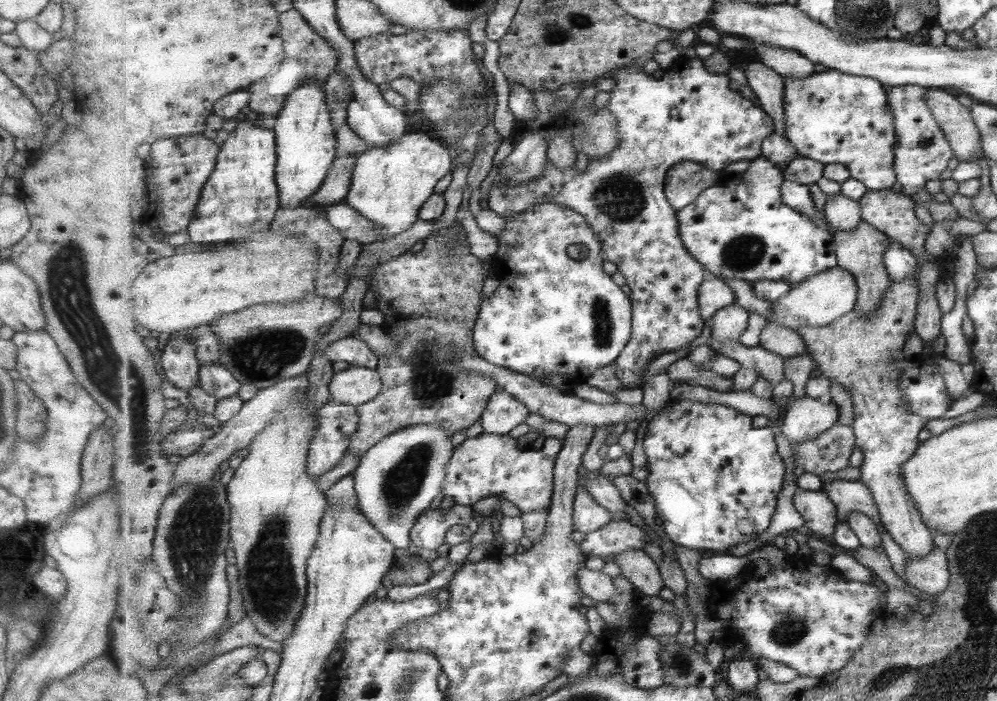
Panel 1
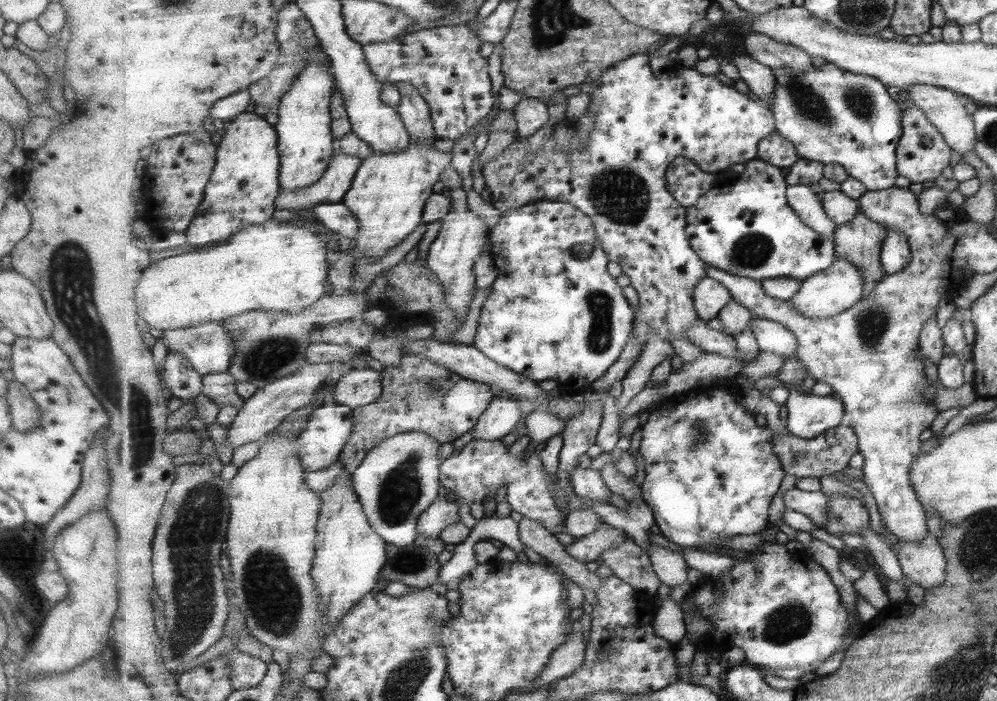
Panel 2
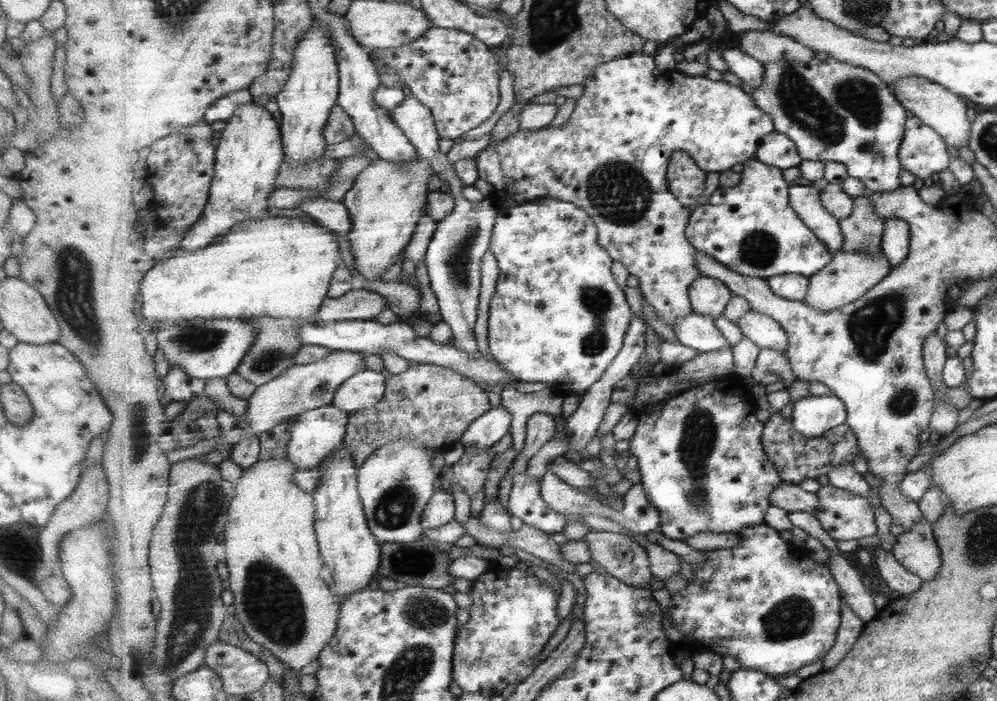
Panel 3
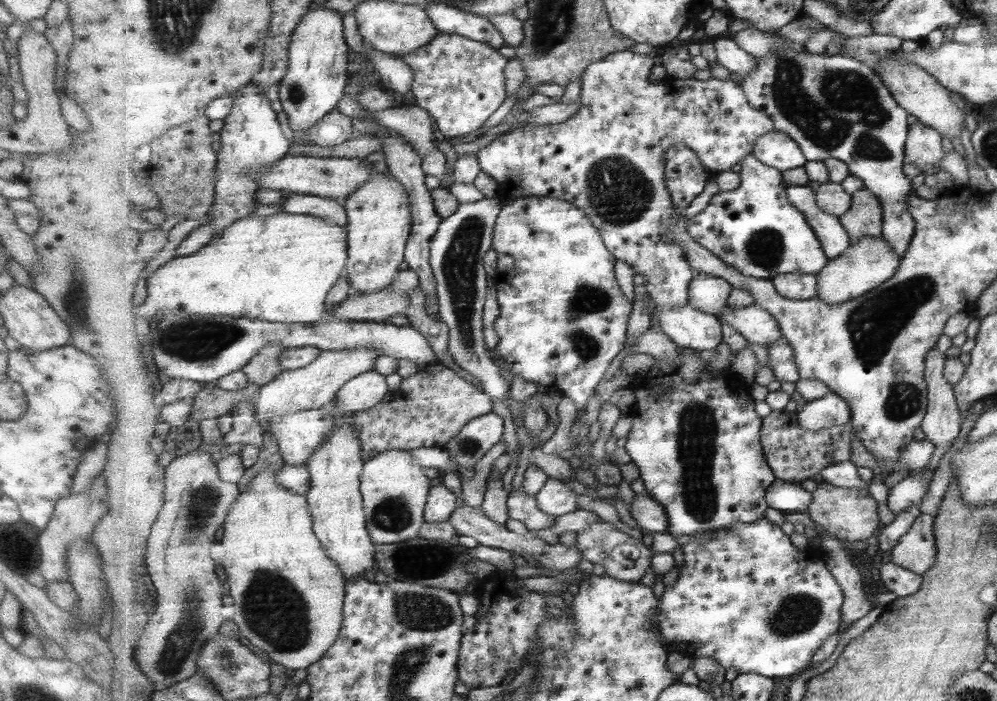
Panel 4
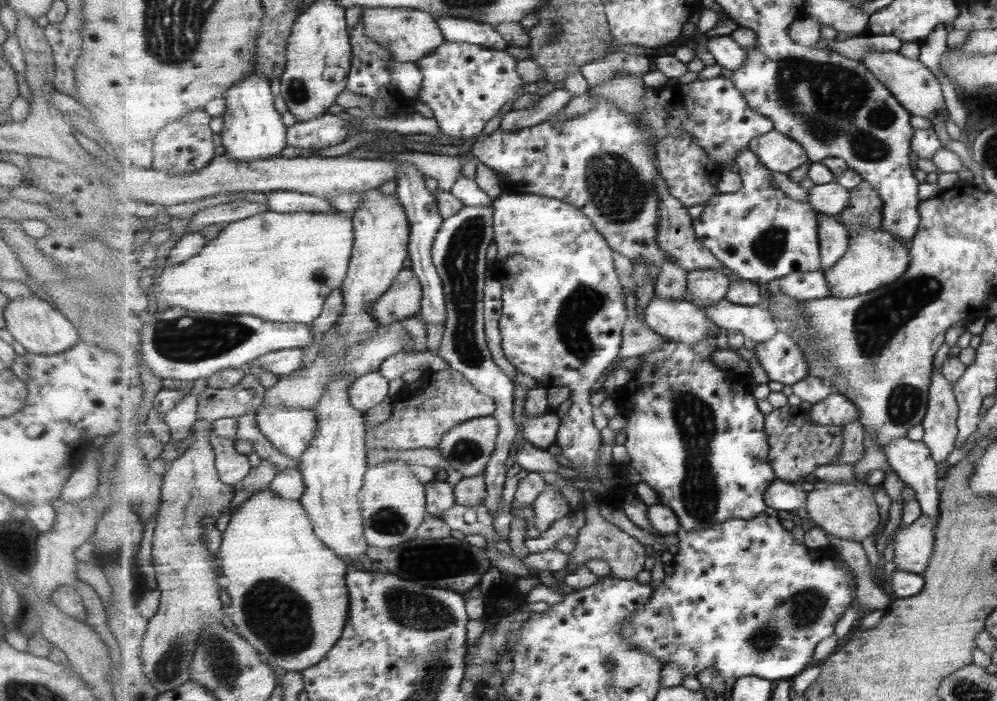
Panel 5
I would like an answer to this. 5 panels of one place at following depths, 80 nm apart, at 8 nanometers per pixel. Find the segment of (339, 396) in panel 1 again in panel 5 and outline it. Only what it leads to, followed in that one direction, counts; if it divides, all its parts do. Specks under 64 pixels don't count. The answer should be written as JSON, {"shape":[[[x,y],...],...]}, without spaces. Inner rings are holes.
{"shape":[[[380,371],[367,373],[357,379],[349,388],[349,401],[353,408],[364,413],[385,402],[389,396],[389,380]]]}

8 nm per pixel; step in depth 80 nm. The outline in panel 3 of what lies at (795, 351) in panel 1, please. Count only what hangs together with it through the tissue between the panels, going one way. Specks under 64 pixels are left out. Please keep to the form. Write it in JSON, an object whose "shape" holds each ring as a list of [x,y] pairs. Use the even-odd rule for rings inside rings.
{"shape":[[[749,311],[739,323],[742,334],[751,338],[762,350],[789,351],[789,334],[775,319]]]}

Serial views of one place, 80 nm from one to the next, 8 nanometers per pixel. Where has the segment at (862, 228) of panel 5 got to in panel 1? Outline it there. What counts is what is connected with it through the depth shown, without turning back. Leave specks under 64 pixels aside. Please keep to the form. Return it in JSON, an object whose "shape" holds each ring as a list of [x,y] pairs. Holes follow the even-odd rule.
{"shape":[[[838,266],[793,285],[791,291],[772,304],[773,316],[767,319],[767,324],[777,323],[795,331],[801,327],[829,326],[854,310],[858,292],[856,278],[843,266]]]}

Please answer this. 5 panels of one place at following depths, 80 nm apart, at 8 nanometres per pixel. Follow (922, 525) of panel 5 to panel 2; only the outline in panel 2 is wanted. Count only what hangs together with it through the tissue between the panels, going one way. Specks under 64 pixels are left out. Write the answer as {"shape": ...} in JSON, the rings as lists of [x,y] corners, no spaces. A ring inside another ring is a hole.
{"shape":[[[928,532],[921,542],[901,540],[894,548],[906,577],[917,586],[928,590],[944,582],[947,558],[938,540]]]}

